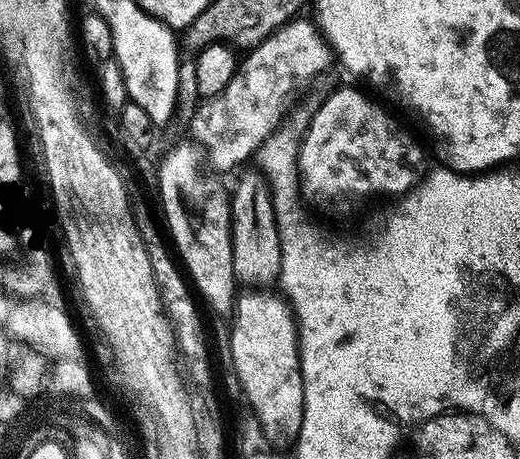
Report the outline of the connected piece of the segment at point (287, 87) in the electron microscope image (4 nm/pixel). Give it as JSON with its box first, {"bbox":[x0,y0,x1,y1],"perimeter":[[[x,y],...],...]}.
{"bbox":[187,21,331,171],"perimeter":[[[312,21],[285,23],[270,38],[244,55],[232,80],[221,94],[206,98],[197,107],[187,126],[193,129],[192,141],[207,155],[214,171],[240,167],[278,133],[281,121],[297,102],[297,97],[329,66],[331,47]]]}

